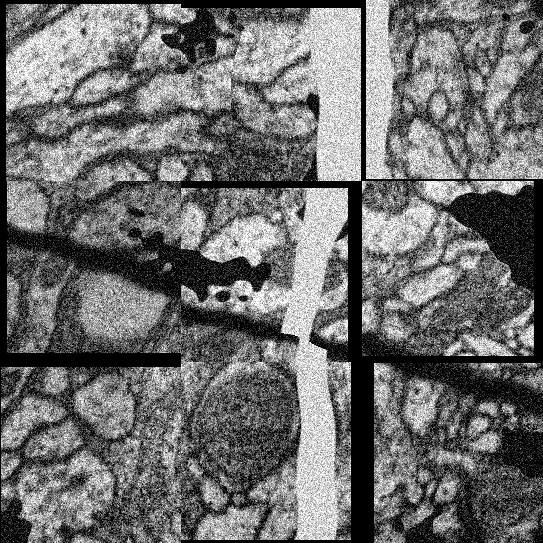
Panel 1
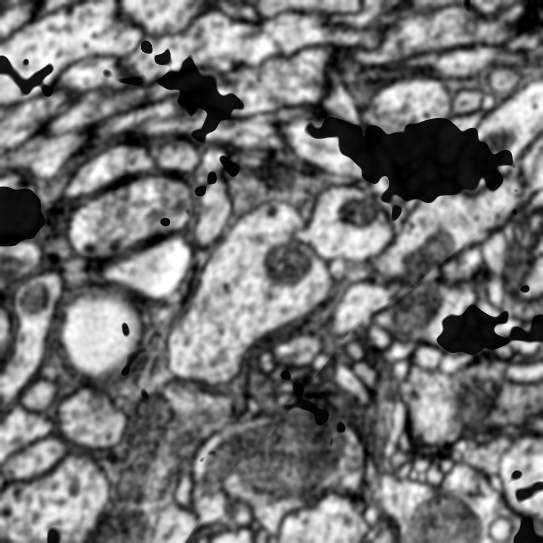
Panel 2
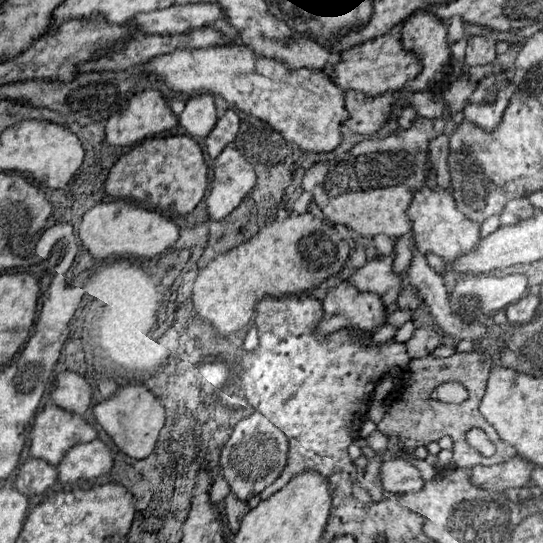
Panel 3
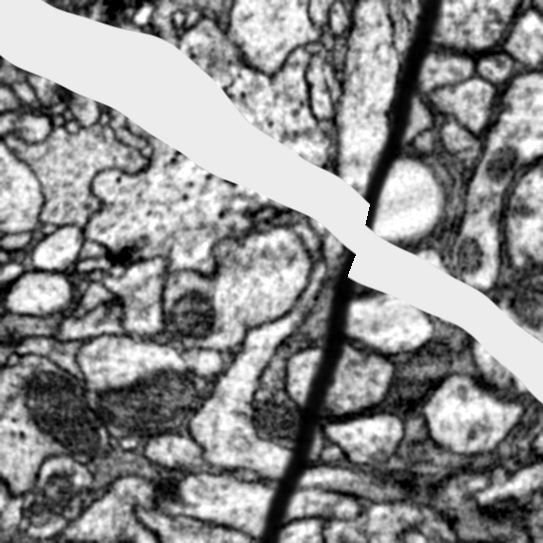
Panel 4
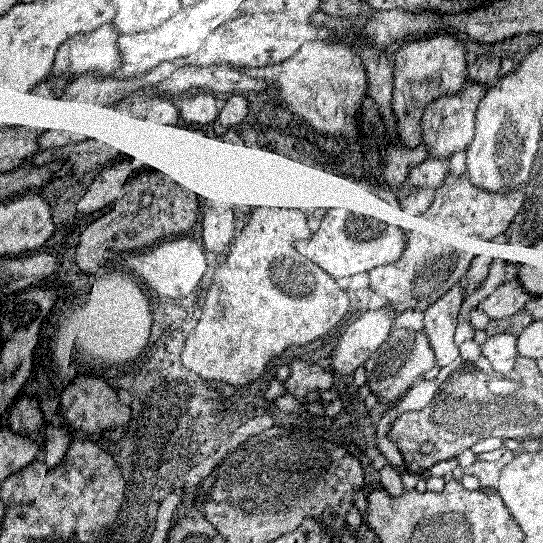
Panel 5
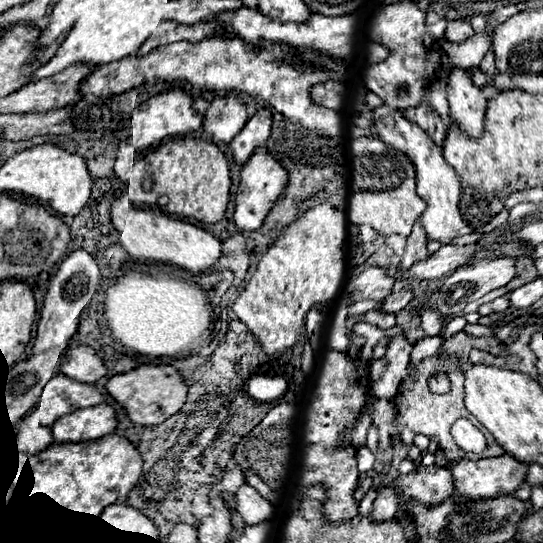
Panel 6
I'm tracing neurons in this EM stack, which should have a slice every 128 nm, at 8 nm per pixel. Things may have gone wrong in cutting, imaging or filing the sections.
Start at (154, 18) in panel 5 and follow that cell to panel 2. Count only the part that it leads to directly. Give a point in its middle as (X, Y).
(161, 8)

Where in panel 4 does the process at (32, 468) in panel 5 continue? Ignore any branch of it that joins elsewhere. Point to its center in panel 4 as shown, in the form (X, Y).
(437, 68)

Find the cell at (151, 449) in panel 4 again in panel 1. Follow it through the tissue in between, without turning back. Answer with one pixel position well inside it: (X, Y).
(249, 107)

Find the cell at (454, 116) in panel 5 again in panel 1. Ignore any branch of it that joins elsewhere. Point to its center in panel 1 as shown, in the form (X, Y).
(512, 68)

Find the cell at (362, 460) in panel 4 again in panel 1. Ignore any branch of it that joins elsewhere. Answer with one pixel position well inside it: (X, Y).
(108, 180)

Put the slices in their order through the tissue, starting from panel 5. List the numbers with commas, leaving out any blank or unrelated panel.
5, 2, 1, 6, 3, 4

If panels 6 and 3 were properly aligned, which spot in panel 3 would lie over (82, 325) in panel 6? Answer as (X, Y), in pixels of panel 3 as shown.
(63, 352)

